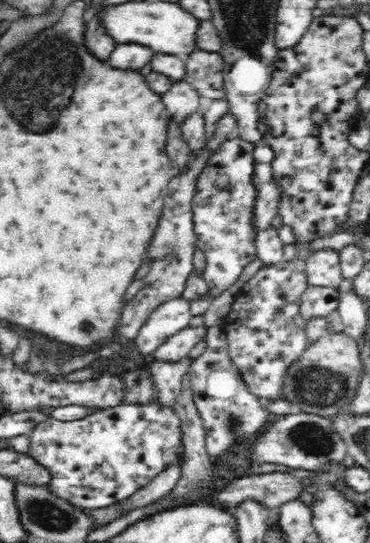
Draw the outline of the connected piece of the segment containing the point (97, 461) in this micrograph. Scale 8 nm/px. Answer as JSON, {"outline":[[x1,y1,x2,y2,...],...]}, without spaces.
{"outline":[[153,395,145,403,121,401,117,405,95,408,79,419,57,419,49,415,45,421,37,423,31,432,31,457,52,475,47,484,59,497,77,507,93,510,108,508,149,485,169,466,184,462,180,417,173,406,164,403,158,395]]}

